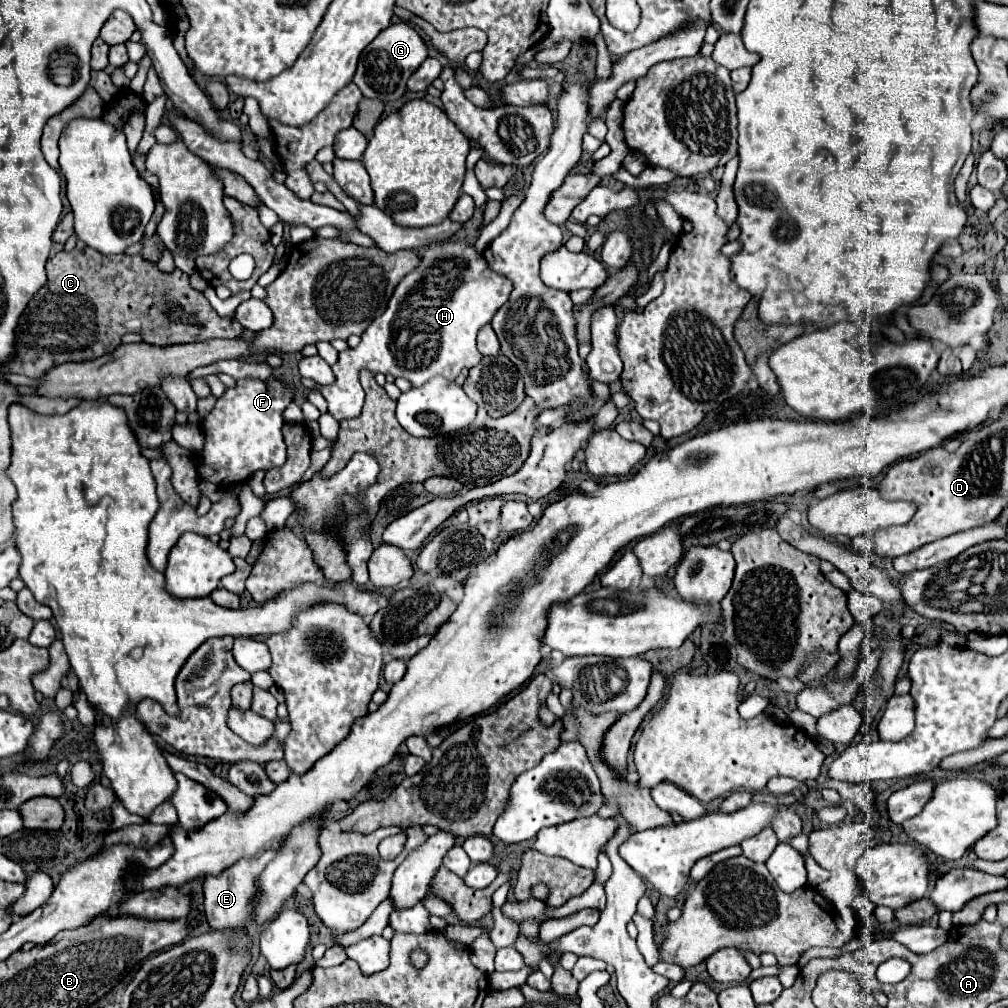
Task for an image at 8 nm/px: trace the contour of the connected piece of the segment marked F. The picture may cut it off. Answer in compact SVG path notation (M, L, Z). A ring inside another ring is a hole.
M241 379L237 381L237 387L227 389L201 423L205 445L203 451L197 453L199 481L207 481L217 487L231 487L247 481L249 475L259 469L269 471L273 467L281 467L287 459L281 433L285 423L283 411L291 401L293 391L275 379Z

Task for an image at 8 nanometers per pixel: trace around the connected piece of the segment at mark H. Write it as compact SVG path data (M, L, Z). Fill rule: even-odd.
M445 241L427 247L417 269L399 281L385 313L361 335L361 343L339 353L339 361L331 367L335 383L319 389L329 403L329 413L337 421L361 415L361 369L373 375L391 373L393 377L405 377L413 387L435 375L455 381L465 367L471 369L481 361L483 355L475 345L477 333L485 323L491 323L493 315L509 299L511 287L513 283L507 277L491 273L485 257L477 253L473 243Z

